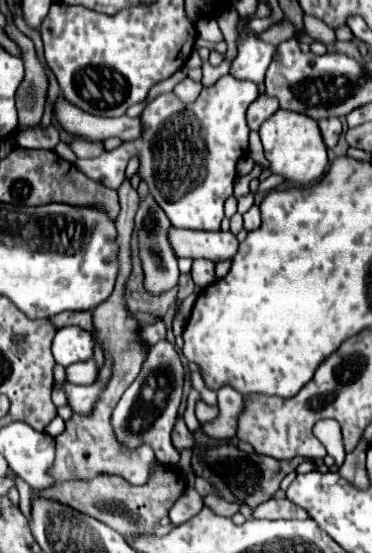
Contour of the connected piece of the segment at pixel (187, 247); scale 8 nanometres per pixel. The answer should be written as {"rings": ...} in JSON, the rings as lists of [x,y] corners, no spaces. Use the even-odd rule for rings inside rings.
{"rings":[[[171,229],[171,247],[177,257],[209,259],[213,263],[231,261],[239,249],[239,241],[231,231],[185,231]]]}

